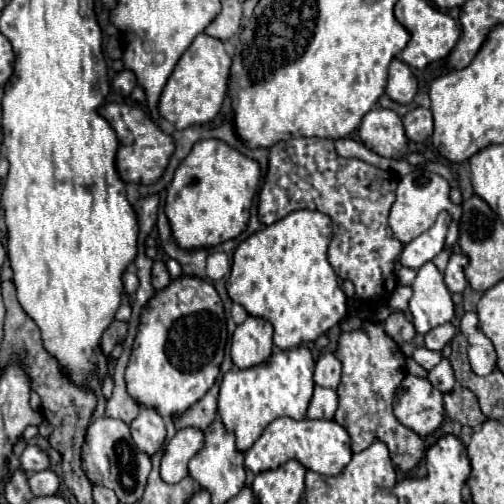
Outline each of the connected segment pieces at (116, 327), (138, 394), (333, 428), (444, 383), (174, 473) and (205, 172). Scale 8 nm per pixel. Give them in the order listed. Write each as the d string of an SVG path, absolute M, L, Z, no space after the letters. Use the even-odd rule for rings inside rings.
M111 321L111 325L103 331L101 351L103 351L105 355L109 355L111 349L115 347L115 343L125 339L125 333L127 333L127 325L125 325L125 323L121 323L121 321Z
M181 275L149 299L139 319L139 331L125 373L129 395L141 405L153 405L141 407L141 413L129 425L133 441L141 451L153 455L163 445L165 423L161 415L177 417L177 413L185 413L193 401L199 401L213 387L225 343L225 311L213 283Z
M277 417L271 421L263 435L253 443L251 449L245 451L245 467L253 473L261 473L265 469L277 469L289 459L297 459L303 467L321 473L321 475L337 475L351 461L349 435L335 421L325 419L301 419L295 421L291 417Z
M443 357L441 363L429 371L429 381L441 393L449 393L455 387L455 375L453 375L453 369L451 369L451 363L447 357Z
M181 429L167 443L165 453L161 457L161 479L165 483L177 483L189 475L187 463L203 445L203 431L199 429Z
M221 139L197 141L181 161L167 189L165 213L173 237L183 249L203 249L235 239L247 227L249 209L259 187L259 163L245 157Z

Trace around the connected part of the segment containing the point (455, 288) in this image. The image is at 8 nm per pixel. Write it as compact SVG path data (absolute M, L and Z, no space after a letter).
M451 255L449 265L445 269L445 285L451 293L463 293L463 289L467 287L467 279L463 275L463 267L465 267L467 257L465 255Z

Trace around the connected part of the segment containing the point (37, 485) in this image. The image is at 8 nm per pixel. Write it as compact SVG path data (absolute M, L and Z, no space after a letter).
M53 471L29 473L29 485L33 495L55 495L59 489L59 477Z

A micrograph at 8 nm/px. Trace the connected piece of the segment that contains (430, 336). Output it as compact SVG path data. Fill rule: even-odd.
M451 323L439 325L425 335L425 347L431 351L439 351L453 339L453 335L455 335L455 327Z

